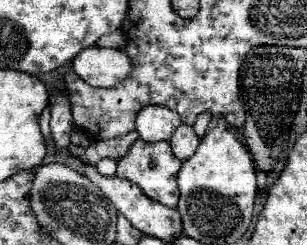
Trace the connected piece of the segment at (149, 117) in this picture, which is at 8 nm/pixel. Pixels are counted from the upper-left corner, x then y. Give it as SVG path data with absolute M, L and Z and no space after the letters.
M150 104L144 106L136 116L136 132L146 142L160 142L168 140L172 132L180 126L180 116L170 108Z

